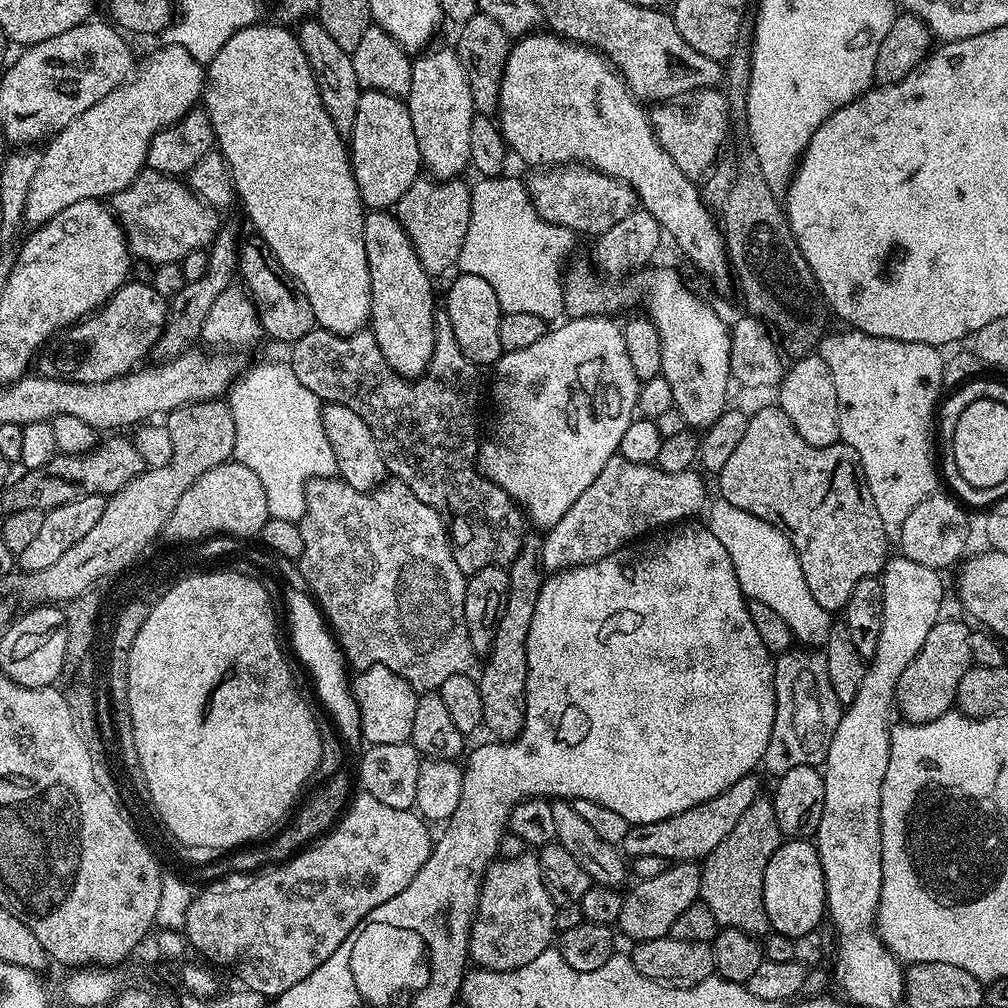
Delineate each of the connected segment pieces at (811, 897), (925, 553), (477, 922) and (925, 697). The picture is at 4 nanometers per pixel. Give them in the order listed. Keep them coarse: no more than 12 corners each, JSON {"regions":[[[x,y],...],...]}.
{"regions":[[[788,838],[766,862],[771,931],[799,941],[828,906],[811,839]],[[933,494],[902,522],[899,555],[945,570],[965,555],[968,512]],[[539,855],[484,871],[471,963],[509,972],[553,943]],[[937,620],[898,678],[909,724],[953,711],[973,629]]]}

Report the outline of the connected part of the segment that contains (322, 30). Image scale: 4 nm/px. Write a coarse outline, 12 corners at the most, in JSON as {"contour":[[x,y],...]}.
{"contour":[[316,18],[298,39],[322,106],[351,137],[362,91],[352,53]]}

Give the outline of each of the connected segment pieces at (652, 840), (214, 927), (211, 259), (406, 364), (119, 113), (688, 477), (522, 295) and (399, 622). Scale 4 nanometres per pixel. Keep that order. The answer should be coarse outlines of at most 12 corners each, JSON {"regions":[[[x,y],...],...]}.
{"regions":[[[759,775],[662,822],[631,825],[625,857],[700,862],[761,795]],[[365,791],[237,888],[193,895],[191,951],[266,998],[414,882],[433,833]],[[227,230],[207,249],[206,274],[168,300],[154,349],[167,362],[200,340],[222,290],[233,287],[241,241]],[[365,211],[370,330],[400,376],[428,371],[438,296],[391,211]],[[165,43],[43,145],[25,225],[103,201],[201,103],[205,65]],[[619,454],[547,529],[545,569],[593,564],[709,503],[696,470]],[[523,179],[471,185],[459,271],[501,313],[565,315],[574,233]],[[308,481],[298,567],[345,661],[471,669],[466,573],[410,486]]]}

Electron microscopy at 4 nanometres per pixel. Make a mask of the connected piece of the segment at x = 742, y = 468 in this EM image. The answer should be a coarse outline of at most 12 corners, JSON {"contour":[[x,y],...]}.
{"contour":[[778,406],[718,473],[787,534],[818,606],[879,577],[890,537],[858,454]]}

